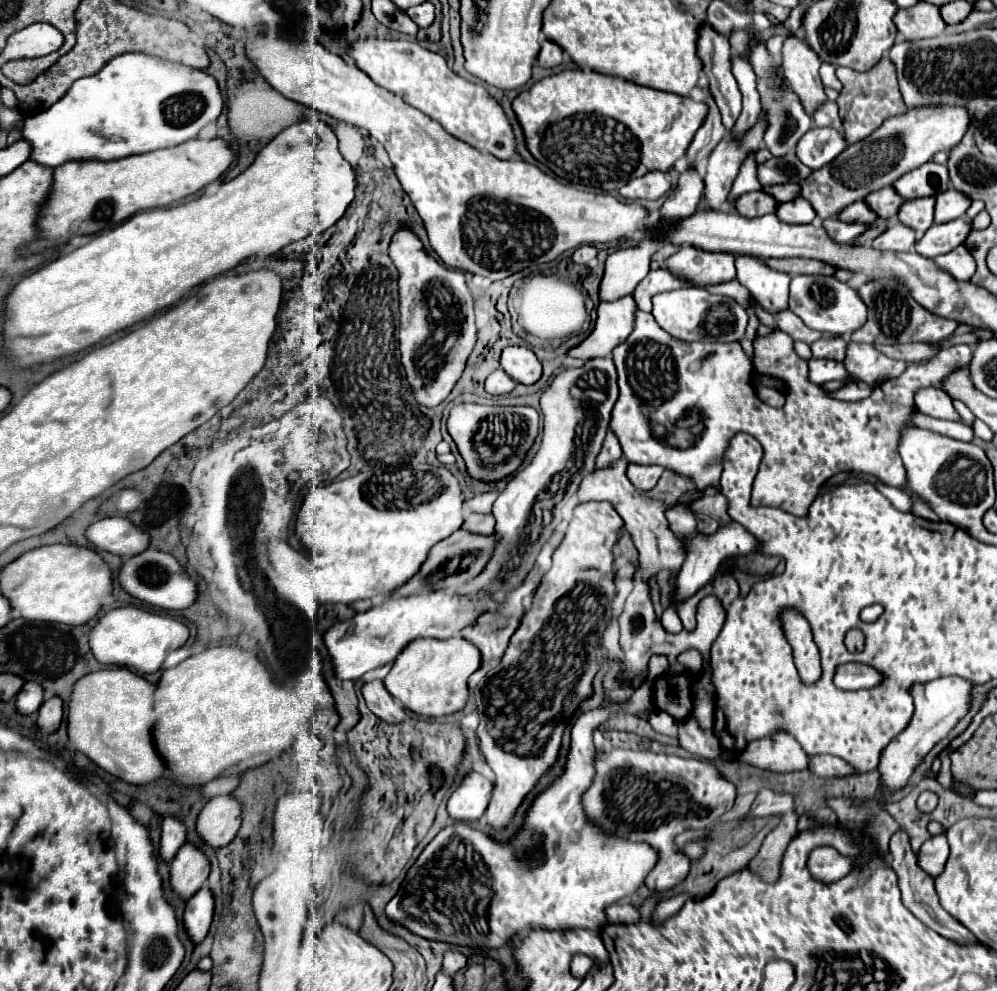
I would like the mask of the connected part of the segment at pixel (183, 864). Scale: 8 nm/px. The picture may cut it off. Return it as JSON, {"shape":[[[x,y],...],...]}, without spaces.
{"shape":[[[185,843],[171,863],[171,889],[183,901],[191,899],[209,877],[207,857],[191,843]]]}

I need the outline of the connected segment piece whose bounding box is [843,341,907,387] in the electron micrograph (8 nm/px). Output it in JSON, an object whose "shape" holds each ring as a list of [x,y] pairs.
{"shape":[[[847,341],[843,365],[857,381],[865,381],[871,387],[875,387],[887,379],[895,379],[907,369],[907,365],[903,361],[883,355],[873,345],[853,343],[853,341]]]}

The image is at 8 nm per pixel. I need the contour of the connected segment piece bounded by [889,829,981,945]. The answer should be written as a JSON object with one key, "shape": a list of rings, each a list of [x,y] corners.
{"shape":[[[897,829],[891,837],[891,845],[889,845],[889,853],[891,853],[891,867],[895,869],[897,877],[899,877],[899,889],[903,895],[903,903],[909,907],[909,911],[921,919],[929,929],[933,929],[935,933],[939,933],[941,937],[957,943],[957,945],[969,945],[969,943],[981,943],[967,927],[963,927],[955,917],[951,917],[939,903],[935,885],[933,885],[933,877],[927,875],[925,871],[921,871],[921,867],[917,865],[915,853],[911,851],[911,843],[909,837],[905,835],[903,829]]]}

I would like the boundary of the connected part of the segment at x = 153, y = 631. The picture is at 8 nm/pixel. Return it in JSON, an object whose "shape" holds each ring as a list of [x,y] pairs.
{"shape":[[[119,607],[99,617],[97,625],[89,633],[89,647],[95,659],[103,665],[131,667],[141,673],[155,673],[161,669],[167,653],[179,649],[189,639],[189,629],[169,617],[149,613],[137,607]]]}

